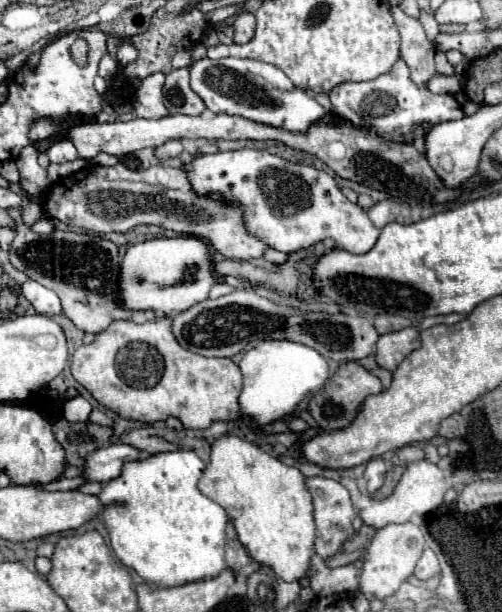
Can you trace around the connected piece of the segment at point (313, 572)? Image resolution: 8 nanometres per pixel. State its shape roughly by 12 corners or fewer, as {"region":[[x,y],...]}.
{"region":[[311,558],[315,594],[359,594],[359,570]]}

